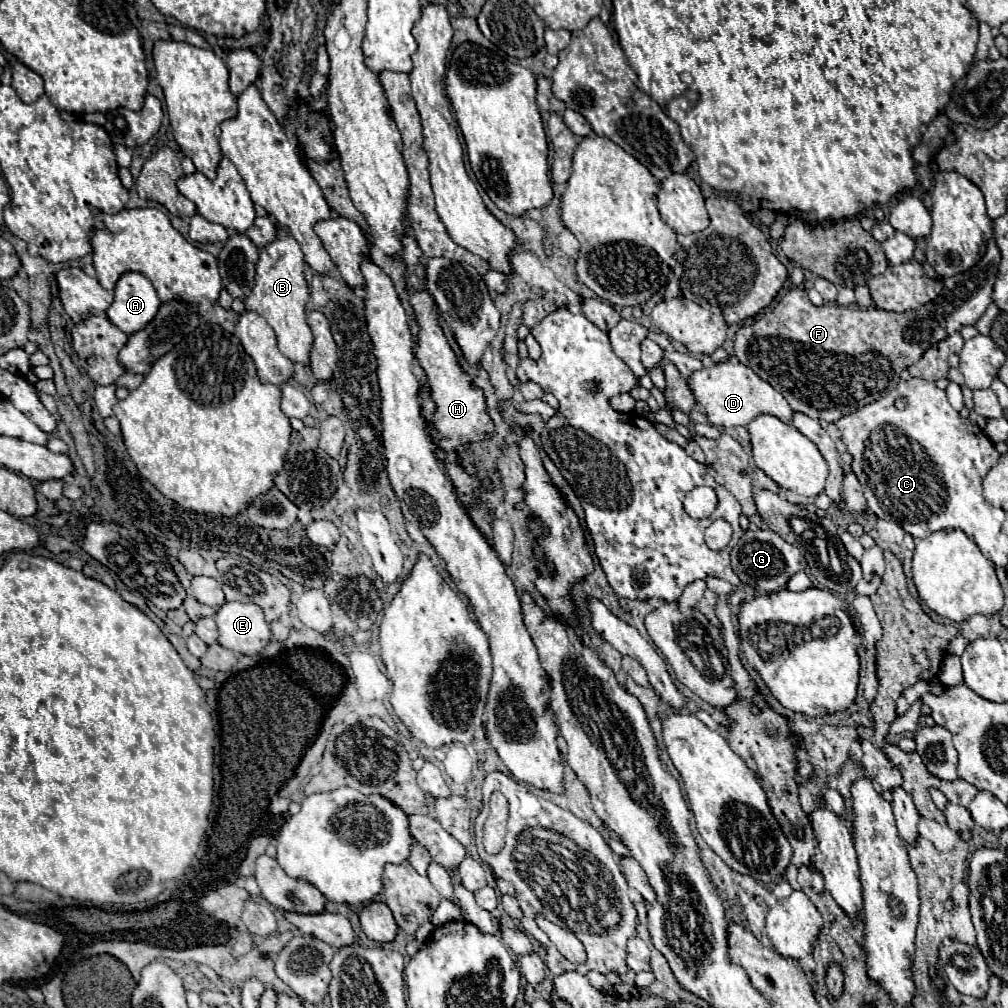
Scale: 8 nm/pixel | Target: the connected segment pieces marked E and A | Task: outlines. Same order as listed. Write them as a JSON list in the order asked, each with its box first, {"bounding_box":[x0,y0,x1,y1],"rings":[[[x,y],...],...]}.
[{"bounding_box":[215,602,271,654],"rings":[[[225,602],[215,622],[219,628],[219,644],[237,654],[261,654],[269,644],[271,632],[263,618],[263,610],[249,602]]]},{"bounding_box":[107,272,161,334],"rings":[[[127,272],[115,286],[115,300],[107,310],[109,320],[125,334],[143,330],[161,308],[153,284],[139,272]]]}]

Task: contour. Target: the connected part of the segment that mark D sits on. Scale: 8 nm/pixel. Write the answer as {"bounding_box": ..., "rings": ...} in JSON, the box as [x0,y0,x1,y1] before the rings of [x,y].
{"bounding_box":[689,362,793,428],"rings":[[[721,362],[711,368],[703,368],[691,374],[689,386],[699,404],[705,406],[705,414],[709,422],[717,428],[731,428],[731,426],[745,426],[759,414],[777,416],[781,422],[791,422],[793,410],[785,402],[783,394],[777,392],[769,382],[761,380],[751,368],[739,362]]]}

